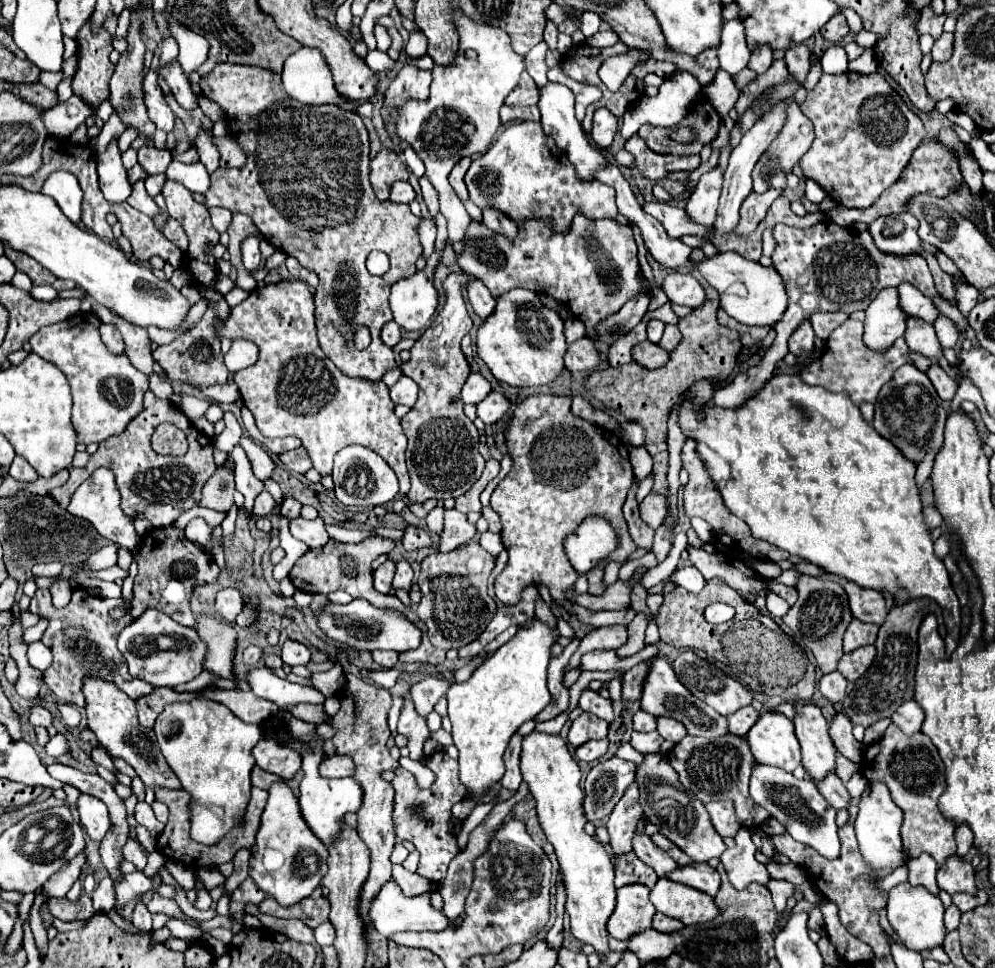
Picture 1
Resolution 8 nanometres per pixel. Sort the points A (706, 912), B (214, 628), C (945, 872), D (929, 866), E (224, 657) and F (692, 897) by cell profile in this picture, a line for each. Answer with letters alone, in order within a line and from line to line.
A F
B E
C
D

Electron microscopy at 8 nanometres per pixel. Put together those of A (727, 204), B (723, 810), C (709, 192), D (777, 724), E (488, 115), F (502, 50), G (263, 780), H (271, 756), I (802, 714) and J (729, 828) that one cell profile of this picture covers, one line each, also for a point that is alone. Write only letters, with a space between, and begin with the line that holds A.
A
B J
C
D
E F
G
H
I

